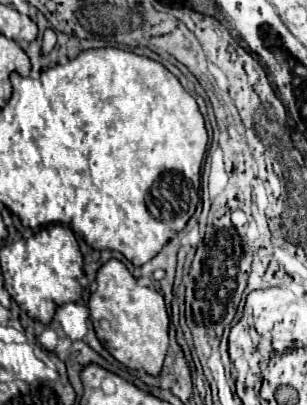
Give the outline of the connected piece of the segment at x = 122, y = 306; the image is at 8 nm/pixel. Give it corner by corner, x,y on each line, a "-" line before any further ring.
108,260
98,270
98,288
90,296
90,320
102,346
124,366
132,370
146,370
158,376
168,350
168,312
164,298
146,286
138,286
136,278
120,260

